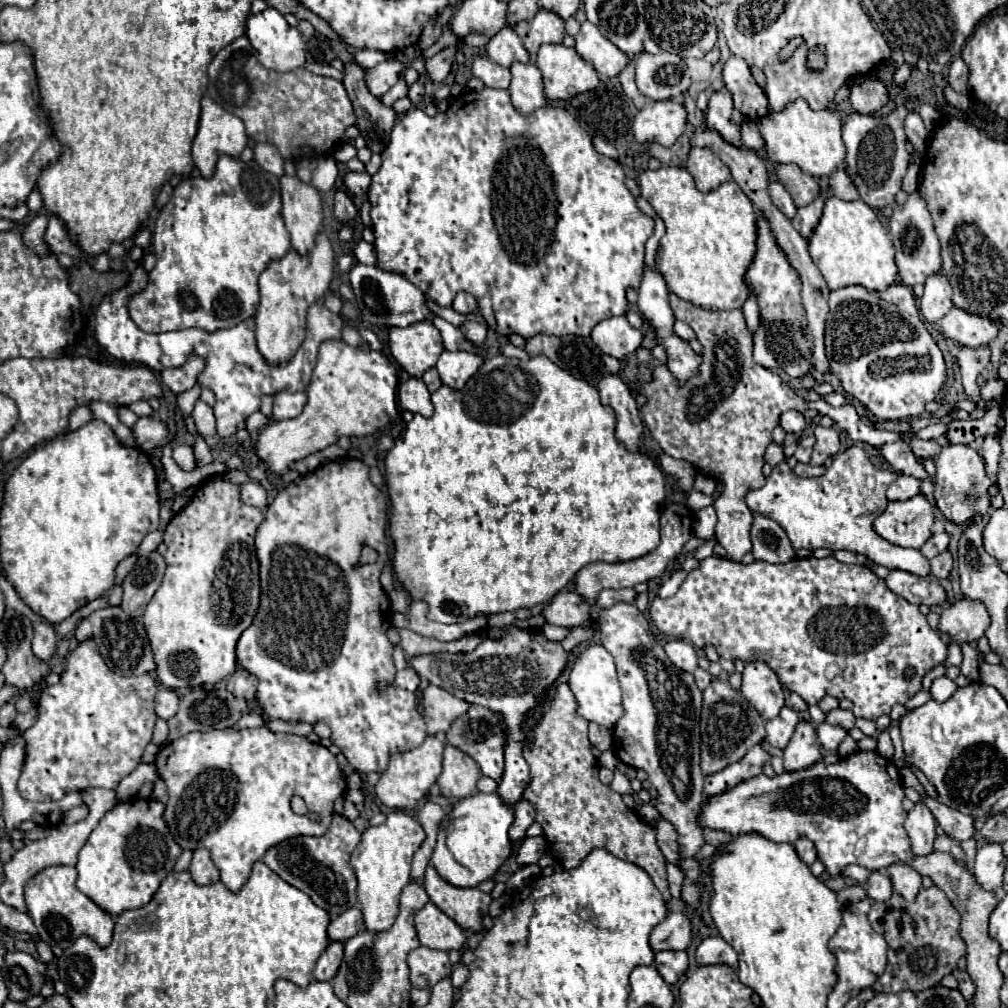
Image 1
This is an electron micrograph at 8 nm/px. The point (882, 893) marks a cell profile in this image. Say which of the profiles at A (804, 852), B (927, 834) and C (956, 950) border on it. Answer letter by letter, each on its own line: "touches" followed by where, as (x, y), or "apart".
A: apart
B: apart
C: touches (885, 899)

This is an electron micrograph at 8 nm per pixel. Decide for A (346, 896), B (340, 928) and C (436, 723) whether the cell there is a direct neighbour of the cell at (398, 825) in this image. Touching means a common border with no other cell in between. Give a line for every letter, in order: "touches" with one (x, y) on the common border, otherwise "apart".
A: touches (354, 870)
B: touches (362, 917)
C: apart

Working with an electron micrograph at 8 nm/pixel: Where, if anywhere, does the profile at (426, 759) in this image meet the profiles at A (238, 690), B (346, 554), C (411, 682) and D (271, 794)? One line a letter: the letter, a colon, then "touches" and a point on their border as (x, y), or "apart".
A: apart
B: touches (402, 752)
C: apart
D: apart

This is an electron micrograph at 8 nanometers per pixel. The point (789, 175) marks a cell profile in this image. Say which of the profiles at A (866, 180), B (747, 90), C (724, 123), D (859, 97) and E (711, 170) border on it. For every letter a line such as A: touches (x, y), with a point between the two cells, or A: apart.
A: apart
B: apart
C: apart
D: apart
E: apart

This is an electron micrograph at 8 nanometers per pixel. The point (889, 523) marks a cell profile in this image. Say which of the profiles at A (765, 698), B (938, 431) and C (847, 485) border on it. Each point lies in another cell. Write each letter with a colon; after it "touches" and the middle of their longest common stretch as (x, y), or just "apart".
A: apart
B: apart
C: touches (884, 537)

